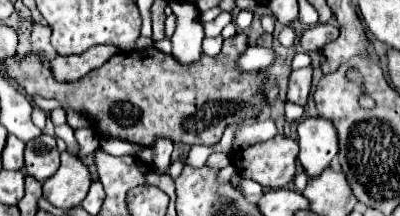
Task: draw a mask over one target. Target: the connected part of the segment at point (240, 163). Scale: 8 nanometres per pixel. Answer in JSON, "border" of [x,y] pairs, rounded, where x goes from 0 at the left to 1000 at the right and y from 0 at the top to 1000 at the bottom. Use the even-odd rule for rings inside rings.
{"border":[[[700,620],[683,644],[660,653],[660,662],[640,662],[640,671],[625,671],[615,690],[585,699],[580,736],[585,736],[590,801],[585,801],[580,838],[575,838],[575,856],[585,856],[595,884],[605,884],[600,838],[605,829],[630,829],[630,838],[650,847],[655,866],[680,866],[680,875],[715,866],[735,829],[740,727],[745,727],[745,662],[735,644],[725,644],[725,634]]]}

